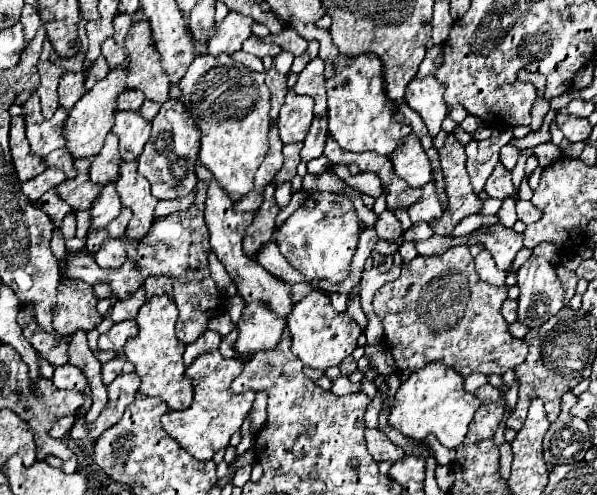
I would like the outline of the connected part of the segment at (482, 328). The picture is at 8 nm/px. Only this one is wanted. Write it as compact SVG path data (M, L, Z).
M466 245L450 247L442 255L418 255L410 263L404 263L400 277L392 283L382 285L372 299L374 313L384 327L382 341L388 345L394 357L394 367L404 367L400 369L400 373L416 373L420 367L426 367L432 361L442 361L458 375L468 377L472 373L502 375L508 369L520 365L528 353L528 345L520 339L510 337L508 323L500 313L500 307L508 297L506 289L506 285L492 287L478 277L478 273L474 271L474 259Z

